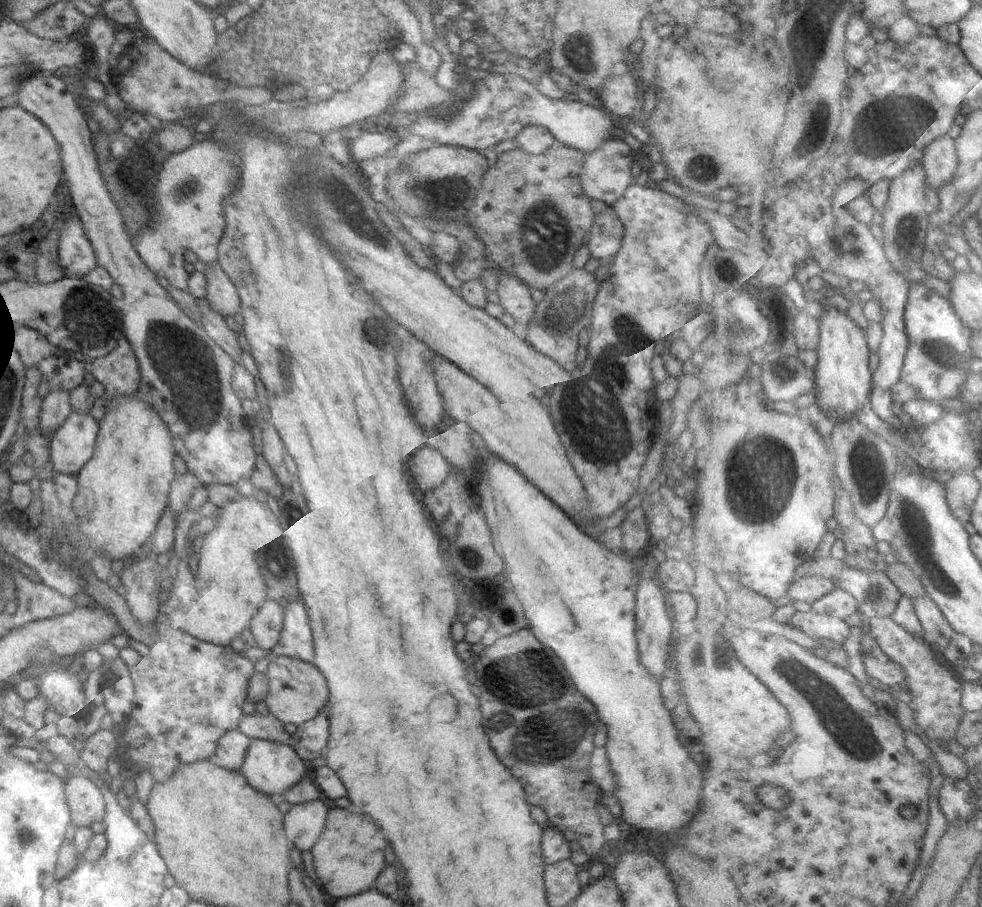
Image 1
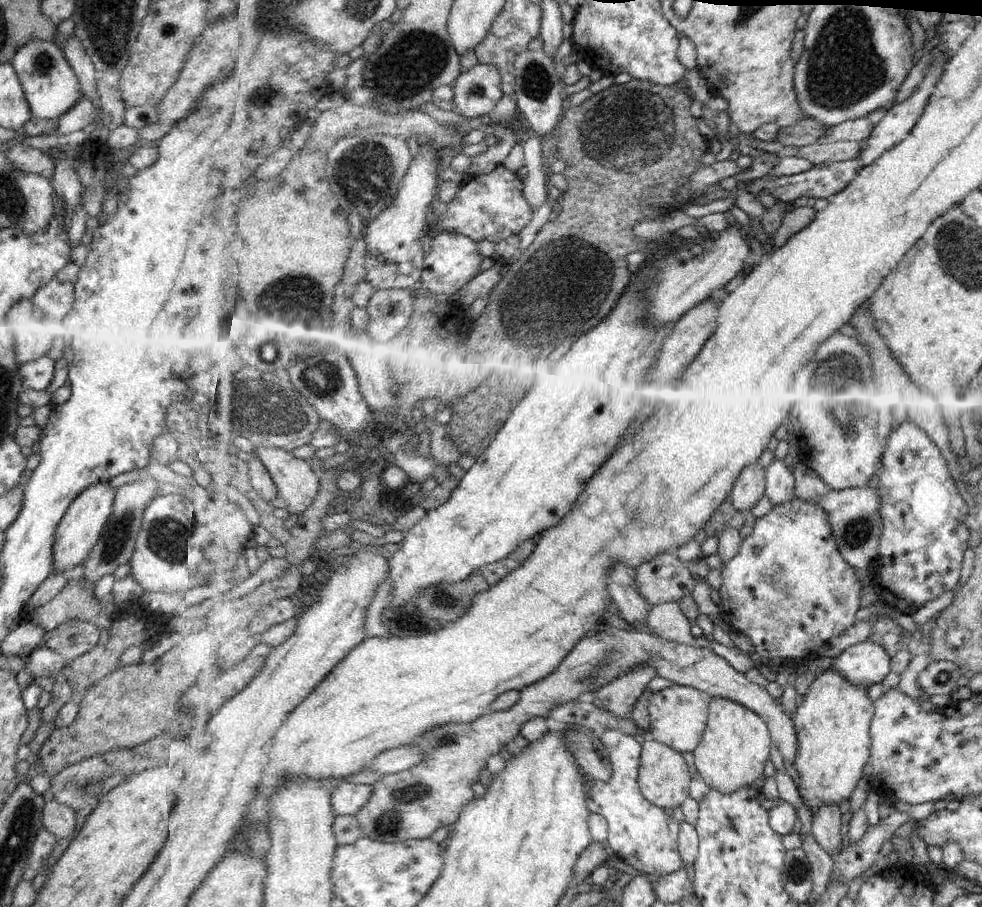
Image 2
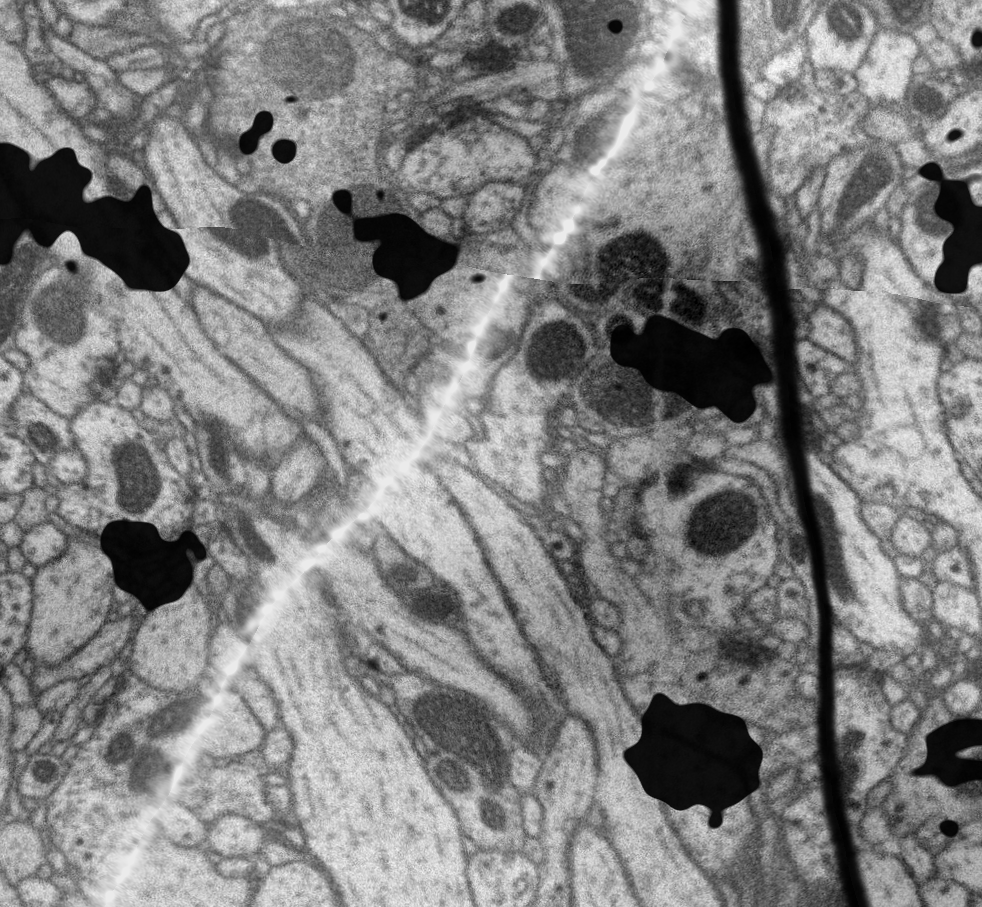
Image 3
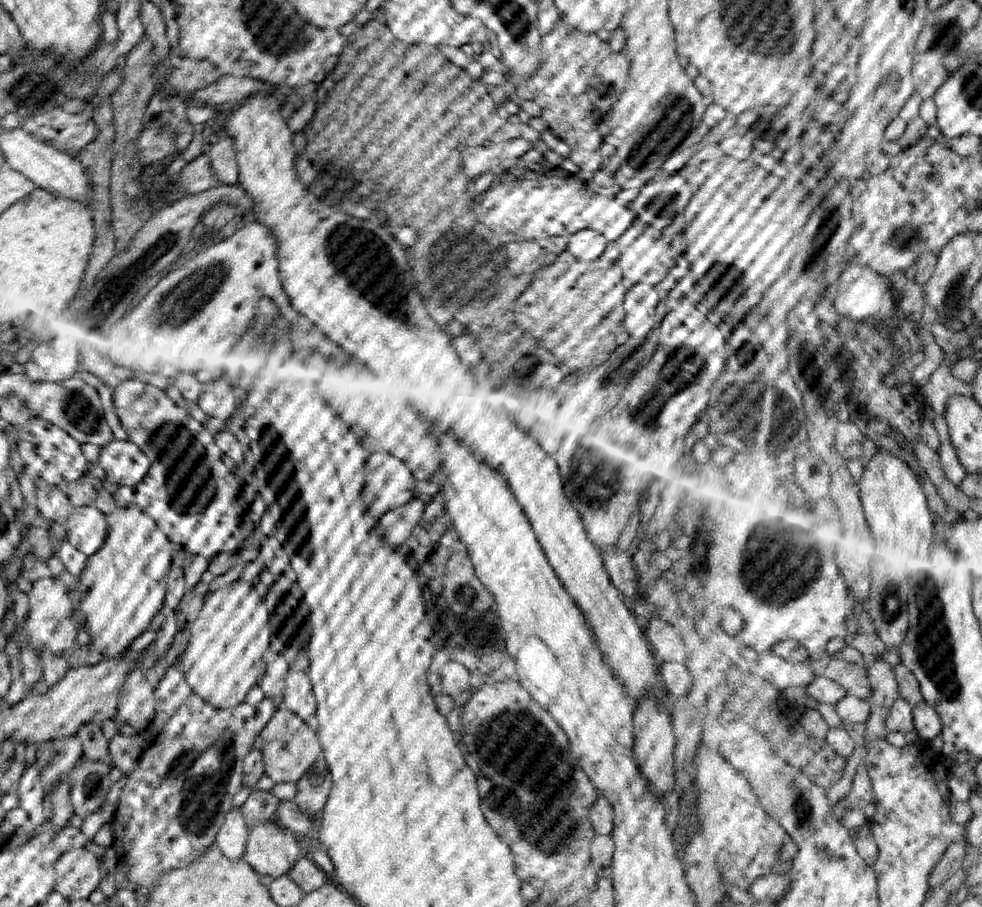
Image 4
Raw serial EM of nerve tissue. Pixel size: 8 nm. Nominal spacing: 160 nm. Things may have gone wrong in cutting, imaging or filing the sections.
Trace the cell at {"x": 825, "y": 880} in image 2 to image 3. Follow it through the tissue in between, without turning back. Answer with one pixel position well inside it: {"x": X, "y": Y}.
{"x": 67, "y": 726}

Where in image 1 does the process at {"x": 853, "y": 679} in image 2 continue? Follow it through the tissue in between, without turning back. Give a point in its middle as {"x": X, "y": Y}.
{"x": 70, "y": 445}

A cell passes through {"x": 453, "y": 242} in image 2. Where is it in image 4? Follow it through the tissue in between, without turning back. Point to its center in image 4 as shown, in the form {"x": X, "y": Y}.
{"x": 584, "y": 245}

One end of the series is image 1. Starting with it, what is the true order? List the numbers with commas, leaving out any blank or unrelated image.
1, 4, 3, 2

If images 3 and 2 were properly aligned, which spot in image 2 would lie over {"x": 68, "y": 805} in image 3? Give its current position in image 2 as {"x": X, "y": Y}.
{"x": 782, "y": 896}

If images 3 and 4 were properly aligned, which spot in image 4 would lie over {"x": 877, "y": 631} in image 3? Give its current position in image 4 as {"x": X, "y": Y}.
{"x": 948, "y": 704}

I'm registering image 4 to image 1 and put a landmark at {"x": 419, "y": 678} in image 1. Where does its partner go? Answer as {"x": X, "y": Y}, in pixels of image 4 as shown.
{"x": 411, "y": 735}

